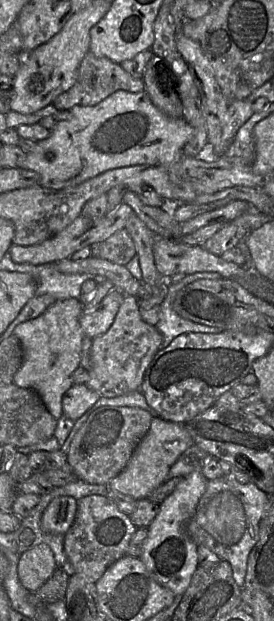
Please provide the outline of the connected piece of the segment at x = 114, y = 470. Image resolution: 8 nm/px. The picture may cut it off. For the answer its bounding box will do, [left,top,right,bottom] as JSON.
[66,406,152,485]

